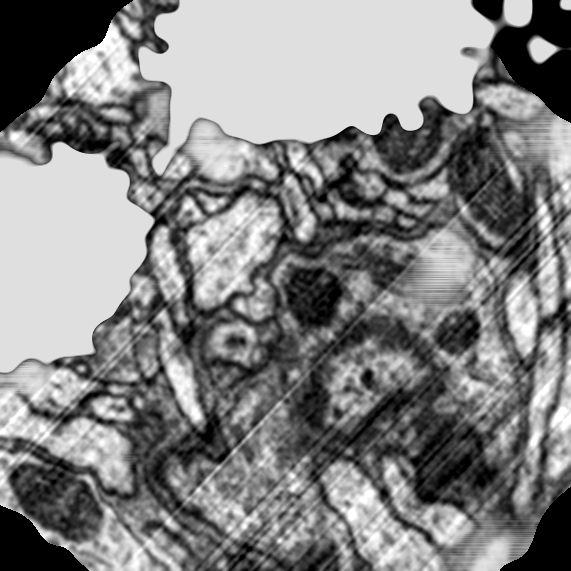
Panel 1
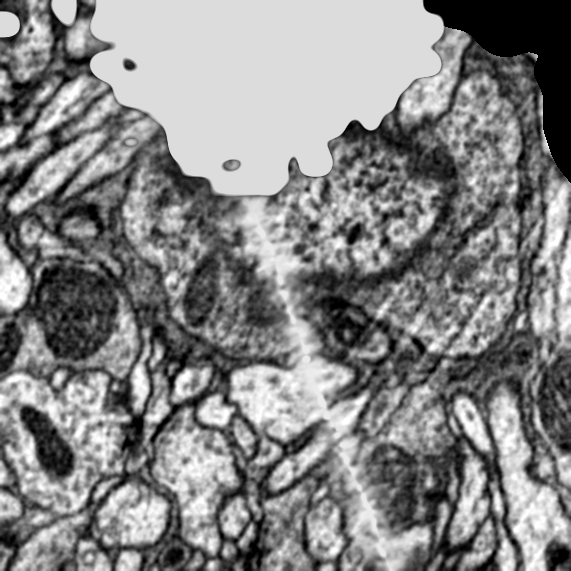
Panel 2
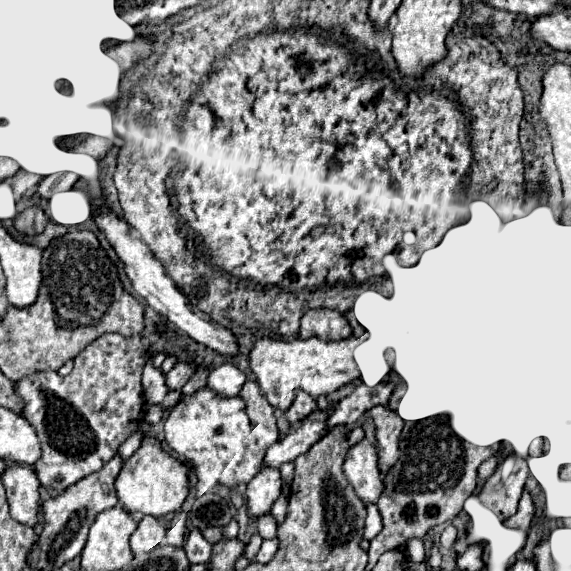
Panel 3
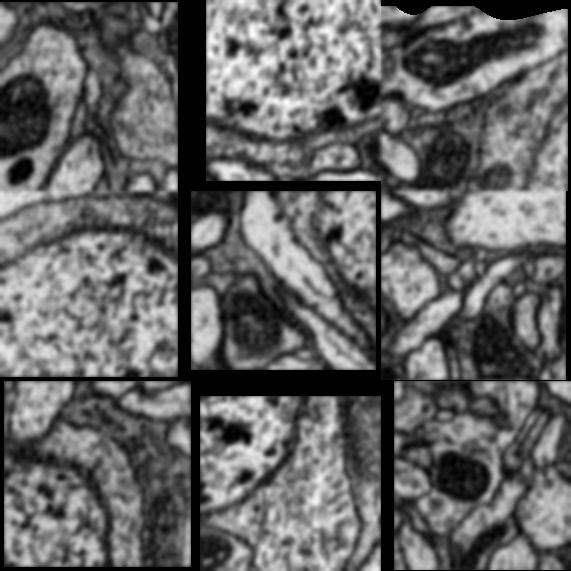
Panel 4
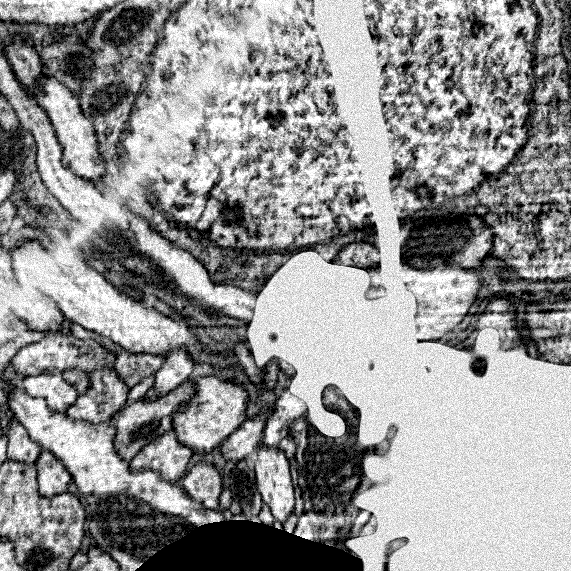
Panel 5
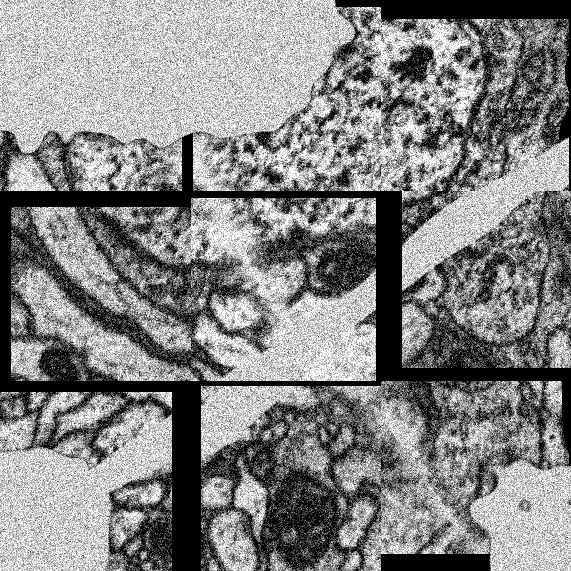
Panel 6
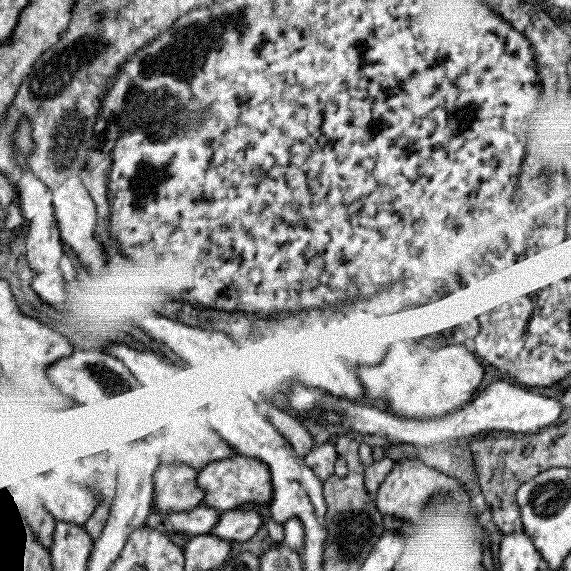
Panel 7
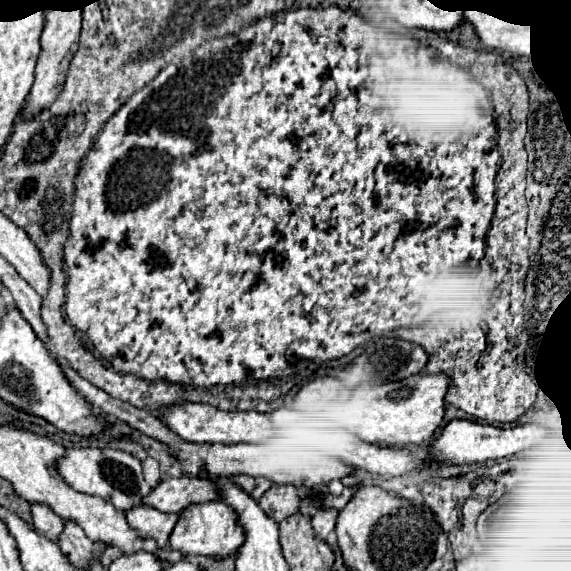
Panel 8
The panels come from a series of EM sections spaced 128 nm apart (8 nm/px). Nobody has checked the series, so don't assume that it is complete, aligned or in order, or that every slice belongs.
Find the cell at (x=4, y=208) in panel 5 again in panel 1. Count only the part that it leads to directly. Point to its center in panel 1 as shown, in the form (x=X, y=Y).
(x=514, y=143)

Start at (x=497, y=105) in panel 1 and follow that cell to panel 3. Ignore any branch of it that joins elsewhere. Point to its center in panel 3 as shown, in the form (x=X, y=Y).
(x=23, y=264)

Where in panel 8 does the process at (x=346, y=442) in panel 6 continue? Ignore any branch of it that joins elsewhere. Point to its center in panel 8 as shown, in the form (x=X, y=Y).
(x=325, y=522)

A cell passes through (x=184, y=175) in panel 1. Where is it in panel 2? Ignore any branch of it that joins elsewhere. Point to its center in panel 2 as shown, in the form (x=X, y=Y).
(x=235, y=517)

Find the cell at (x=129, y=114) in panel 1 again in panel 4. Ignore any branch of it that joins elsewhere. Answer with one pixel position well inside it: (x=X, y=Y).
(x=401, y=275)

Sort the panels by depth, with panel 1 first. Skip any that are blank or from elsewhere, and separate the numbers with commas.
1, 2, 3, 4, 5, 6, 7, 8

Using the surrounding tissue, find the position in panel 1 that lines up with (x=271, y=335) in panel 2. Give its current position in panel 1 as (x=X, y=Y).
(x=284, y=278)

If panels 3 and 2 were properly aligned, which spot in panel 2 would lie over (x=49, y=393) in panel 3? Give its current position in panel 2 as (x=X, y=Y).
(x=39, y=422)

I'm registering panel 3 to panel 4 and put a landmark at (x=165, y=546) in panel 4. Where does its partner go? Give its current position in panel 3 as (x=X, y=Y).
(x=545, y=150)

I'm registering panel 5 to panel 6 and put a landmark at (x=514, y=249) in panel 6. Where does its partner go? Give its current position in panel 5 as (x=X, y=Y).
(x=562, y=192)

